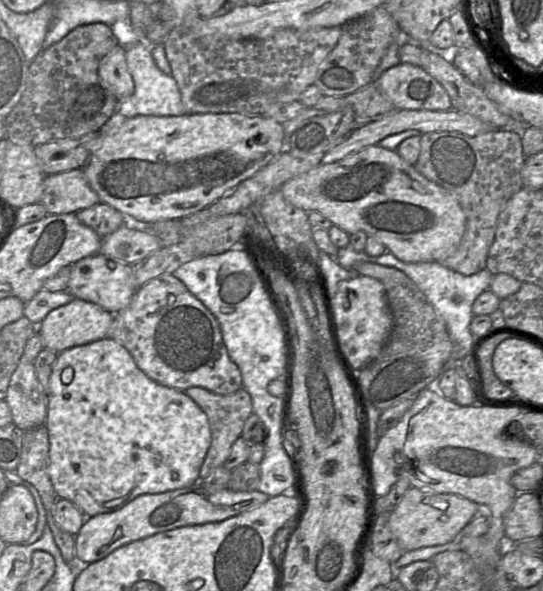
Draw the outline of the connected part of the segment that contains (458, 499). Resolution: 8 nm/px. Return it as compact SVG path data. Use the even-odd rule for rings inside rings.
M410 487L390 513L389 526L400 546L407 552L457 540L463 529L479 512L478 504L459 495L428 492Z

